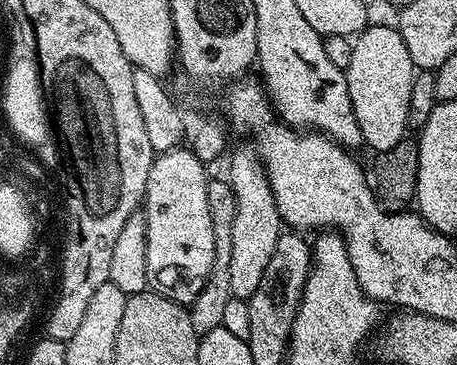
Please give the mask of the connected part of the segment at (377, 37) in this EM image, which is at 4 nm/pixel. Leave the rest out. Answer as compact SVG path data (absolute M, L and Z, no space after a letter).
M376 22L369 23L368 27L360 33L359 36L352 40L352 53L350 54L350 66L346 69L348 77L348 89L350 90L350 102L354 106L354 118L358 122L358 130L362 130L362 138L367 147L373 148L373 153L379 154L390 150L390 146L398 146L400 140L405 139L406 133L409 131L408 115L410 114L410 86L412 85L412 78L414 69L412 67L412 59L410 53L406 50L406 42L402 42L402 34L399 27L388 24L376 24Z

